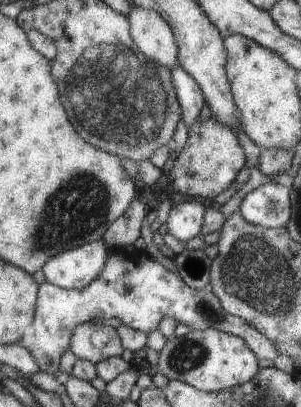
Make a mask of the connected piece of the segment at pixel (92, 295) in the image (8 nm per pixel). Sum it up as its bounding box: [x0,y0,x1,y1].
[18,247,279,374]

